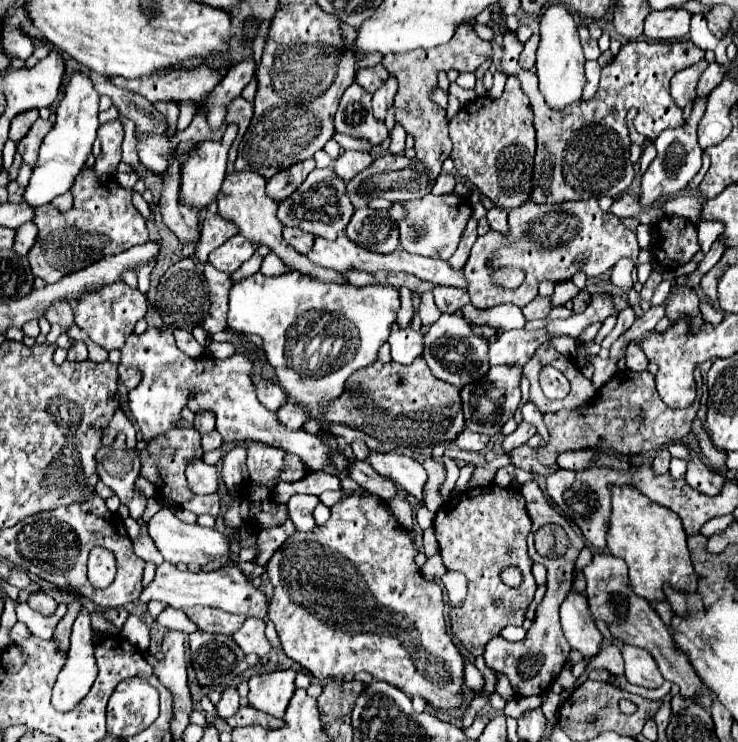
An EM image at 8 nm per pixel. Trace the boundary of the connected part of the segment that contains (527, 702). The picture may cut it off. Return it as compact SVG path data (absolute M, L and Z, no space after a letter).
M516 695L512 701L506 703L504 713L518 719L526 709L534 709L534 707L538 707L538 705L540 705L540 699L542 699L542 697L538 697L538 695L536 695L536 697L522 697L522 695Z

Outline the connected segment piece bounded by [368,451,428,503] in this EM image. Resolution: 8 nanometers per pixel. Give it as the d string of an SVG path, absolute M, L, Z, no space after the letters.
M372 451L368 455L370 465L386 479L392 479L398 487L416 497L418 503L424 503L424 485L426 485L426 469L412 457L400 453L380 453Z

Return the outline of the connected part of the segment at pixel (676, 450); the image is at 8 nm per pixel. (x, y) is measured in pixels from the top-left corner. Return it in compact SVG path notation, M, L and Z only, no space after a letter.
M676 441L676 443L672 443L670 447L668 447L668 451L672 453L672 457L682 457L686 463L690 463L692 461L692 457L690 457L690 451L688 451L688 447L684 445L684 443L680 443L680 441Z

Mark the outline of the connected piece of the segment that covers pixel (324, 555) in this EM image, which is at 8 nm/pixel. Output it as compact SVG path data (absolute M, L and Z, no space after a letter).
M344 497L332 507L326 525L310 533L292 533L266 565L274 585L268 617L276 625L284 653L318 679L368 671L374 679L386 681L408 695L420 695L434 707L460 707L464 659L446 631L442 589L422 577L414 555L414 543L404 537L404 529L392 517L386 501L378 497Z

